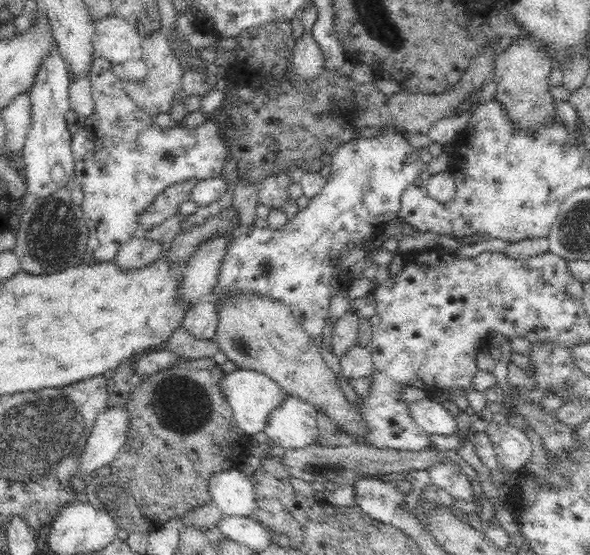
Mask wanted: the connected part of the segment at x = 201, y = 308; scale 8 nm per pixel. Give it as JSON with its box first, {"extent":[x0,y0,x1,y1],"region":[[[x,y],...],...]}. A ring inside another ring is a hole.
{"extent":[181,299,217,340],"region":[[[212,299],[204,300],[189,308],[181,321],[183,330],[206,340],[212,340],[216,327],[217,312],[215,312],[215,302]]]}

